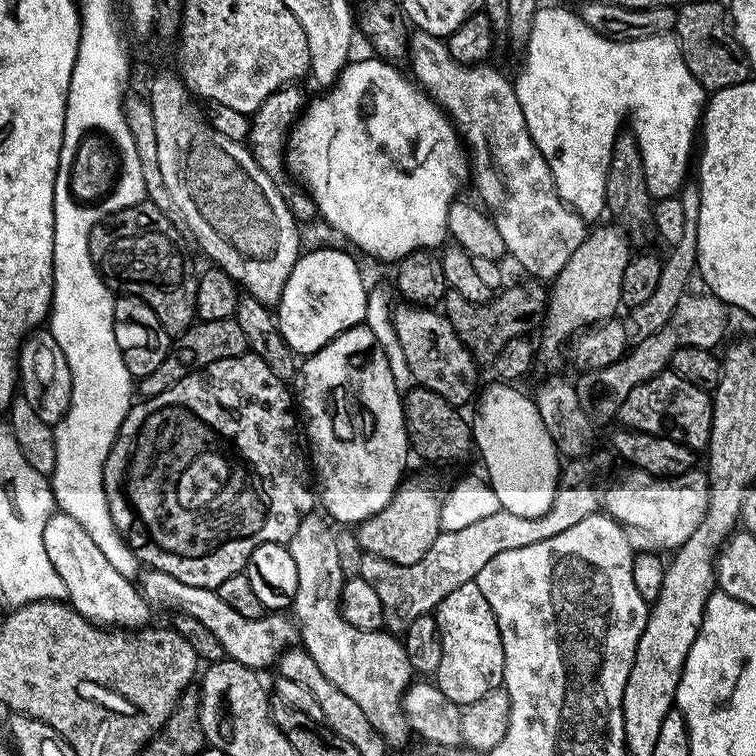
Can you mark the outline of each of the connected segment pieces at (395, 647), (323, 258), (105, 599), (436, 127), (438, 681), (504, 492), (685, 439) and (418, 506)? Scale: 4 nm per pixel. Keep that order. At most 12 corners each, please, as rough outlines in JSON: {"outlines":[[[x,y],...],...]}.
{"outlines":[[[302,518],[291,611],[318,670],[389,746],[409,743],[403,643],[350,626],[337,533]],[[350,253],[298,258],[278,305],[301,357],[365,323],[369,289]],[[65,512],[46,554],[78,614],[139,630],[150,607]],[[353,59],[288,137],[321,221],[380,260],[448,236],[448,113]],[[476,583],[434,615],[434,683],[467,706],[504,683],[502,638]],[[508,382],[478,396],[475,451],[501,509],[538,518],[562,460],[535,399]],[[665,370],[626,395],[625,429],[663,436],[680,427],[704,450],[712,396]],[[410,476],[354,532],[392,564],[413,564],[442,535],[441,490]]]}

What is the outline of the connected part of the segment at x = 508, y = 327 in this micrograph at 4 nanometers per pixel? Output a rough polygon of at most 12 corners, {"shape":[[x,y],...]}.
{"shape":[[535,278],[484,304],[453,291],[442,311],[477,365],[541,327],[549,289]]}

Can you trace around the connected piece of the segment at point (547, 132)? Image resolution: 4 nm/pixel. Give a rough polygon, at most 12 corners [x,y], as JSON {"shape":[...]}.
{"shape":[[534,14],[514,80],[556,193],[605,215],[624,116],[680,192],[706,90],[675,35]]}

